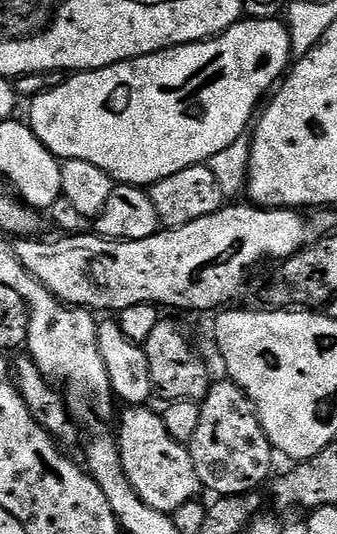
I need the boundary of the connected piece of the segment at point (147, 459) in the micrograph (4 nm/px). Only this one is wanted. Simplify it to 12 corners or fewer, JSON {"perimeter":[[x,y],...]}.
{"perimeter":[[130,406],[122,465],[148,506],[173,514],[202,483],[189,447],[150,406]]}

